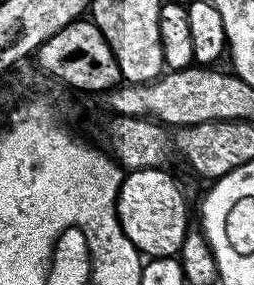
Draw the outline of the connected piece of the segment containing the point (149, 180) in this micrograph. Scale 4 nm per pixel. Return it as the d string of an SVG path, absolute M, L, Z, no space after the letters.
M166 167L128 171L119 183L115 199L115 216L125 238L140 254L153 260L178 257L189 231L187 196L167 171Z

